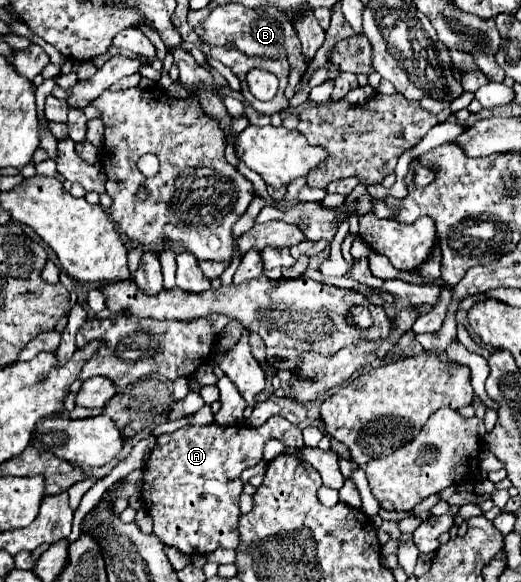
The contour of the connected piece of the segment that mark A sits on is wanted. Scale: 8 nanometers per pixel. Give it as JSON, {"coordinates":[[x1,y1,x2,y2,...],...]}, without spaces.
{"coordinates":[[283,416,269,418,263,426,219,426,217,422,207,426,185,426,173,434,157,438,153,452,149,454,143,466,143,488,141,500,145,510,153,518,153,532,161,538,163,544,177,548,187,556,209,554,217,548,237,548,239,546,239,496,243,492,241,472,263,460,263,446,269,438,283,442,285,446,303,450,301,430,285,420]]}

